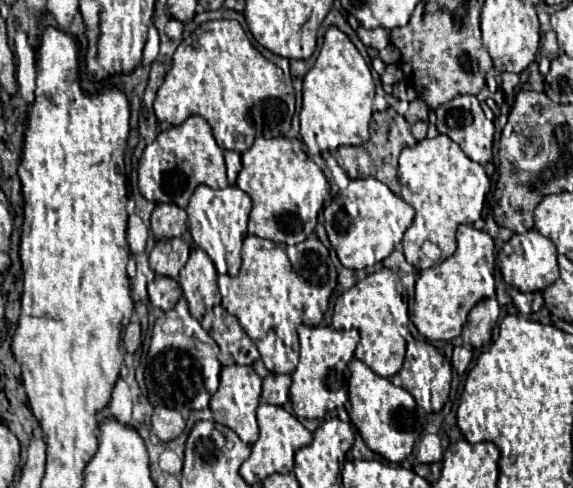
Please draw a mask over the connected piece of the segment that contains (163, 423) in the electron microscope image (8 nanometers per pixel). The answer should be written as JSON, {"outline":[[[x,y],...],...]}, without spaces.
{"outline":[[[155,407],[153,421],[151,421],[151,431],[163,441],[171,441],[179,437],[185,429],[185,419],[181,417],[179,411],[169,409],[169,407]]]}

